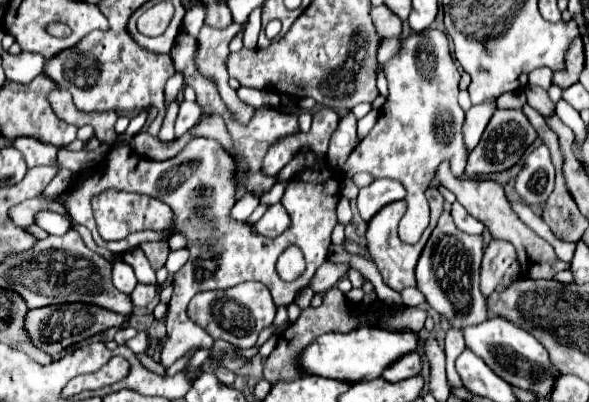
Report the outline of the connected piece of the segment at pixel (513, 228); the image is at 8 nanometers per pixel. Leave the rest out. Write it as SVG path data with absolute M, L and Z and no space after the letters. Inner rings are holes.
M442 164L442 168L438 168L436 178L440 180L442 186L446 186L448 190L452 190L458 198L458 202L466 208L466 212L470 216L474 216L476 220L480 220L492 234L494 240L506 240L510 244L514 244L516 254L518 254L518 264L520 264L520 276L522 278L546 278L552 280L556 272L568 270L570 264L568 262L560 262L554 248L542 240L540 236L536 236L534 232L530 232L526 228L526 224L522 224L522 220L518 220L518 216L514 216L514 210L510 208L510 202L504 196L504 190L498 182L494 180L472 180L472 178L456 178L448 164Z

